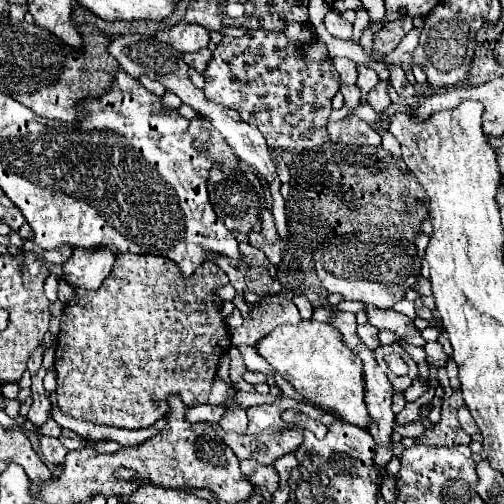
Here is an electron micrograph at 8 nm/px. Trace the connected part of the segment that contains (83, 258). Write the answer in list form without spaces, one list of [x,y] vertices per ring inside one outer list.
[[[76,248],[62,266],[62,280],[74,288],[98,290],[104,278],[112,272],[114,254],[108,250],[82,250]]]

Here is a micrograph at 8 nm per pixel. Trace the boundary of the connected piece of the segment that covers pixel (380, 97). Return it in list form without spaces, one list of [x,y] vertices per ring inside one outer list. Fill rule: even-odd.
[[[378,82],[376,88],[372,88],[370,94],[366,96],[370,108],[376,110],[376,112],[382,112],[382,110],[386,110],[390,106],[390,98],[386,94],[386,86],[388,86],[388,82]]]

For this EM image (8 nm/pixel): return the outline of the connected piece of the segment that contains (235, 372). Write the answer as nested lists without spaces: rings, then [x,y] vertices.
[[[232,346],[230,350],[228,350],[228,354],[230,354],[230,380],[232,380],[232,384],[234,382],[238,382],[240,378],[242,378],[242,374],[246,372],[246,366],[244,366],[244,362],[242,362],[242,354],[238,352],[238,348],[236,346]]]

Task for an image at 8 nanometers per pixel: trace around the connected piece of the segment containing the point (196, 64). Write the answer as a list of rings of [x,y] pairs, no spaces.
[[[202,48],[202,50],[198,50],[198,52],[190,52],[190,54],[186,54],[184,56],[184,62],[188,64],[188,66],[192,66],[196,72],[204,72],[206,70],[206,64],[210,62],[210,58],[212,58],[212,52],[208,50],[208,48]]]

